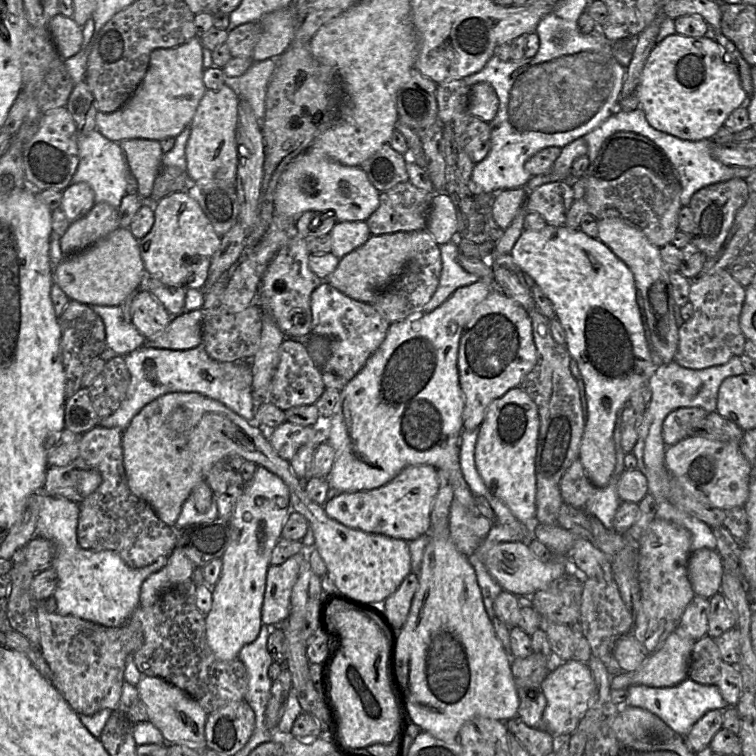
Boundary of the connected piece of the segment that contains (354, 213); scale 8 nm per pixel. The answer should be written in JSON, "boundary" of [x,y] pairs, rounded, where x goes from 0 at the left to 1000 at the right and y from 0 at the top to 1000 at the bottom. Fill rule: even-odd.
{"boundary":[[[409,194],[373,228],[362,255],[362,283],[392,290],[405,279],[422,279],[439,282],[446,294],[484,292],[501,272],[501,255],[478,221],[454,218]]]}

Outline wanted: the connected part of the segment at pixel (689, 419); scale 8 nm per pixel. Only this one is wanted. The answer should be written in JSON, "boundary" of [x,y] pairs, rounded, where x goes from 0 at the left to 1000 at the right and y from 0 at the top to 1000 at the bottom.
{"boundary":[[[925,538],[897,540],[885,546],[877,558],[877,582],[881,590],[909,579],[911,567],[938,546]]]}

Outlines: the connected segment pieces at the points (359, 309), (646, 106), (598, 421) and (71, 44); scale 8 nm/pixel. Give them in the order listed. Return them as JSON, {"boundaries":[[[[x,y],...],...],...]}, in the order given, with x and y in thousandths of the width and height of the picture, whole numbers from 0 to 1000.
{"boundaries":[[[[426,370],[414,385],[410,402],[413,413],[410,443],[426,443],[437,450],[438,470],[425,487],[427,505],[431,513],[451,517],[503,459],[517,429],[491,402],[458,392],[431,370]]],[[[896,44],[868,57],[839,123],[845,132],[845,143],[852,147],[854,159],[865,171],[911,187],[940,184],[958,167],[966,149],[989,135],[989,126],[975,98],[959,81],[956,62],[933,48],[913,49]]],[[[724,296],[716,304],[694,303],[679,325],[675,337],[677,339],[680,348],[690,357],[690,360],[698,362],[716,381],[720,389],[729,397],[733,410],[735,413],[735,421],[741,425],[742,430],[747,437],[749,459],[755,474],[761,475],[765,481],[774,511],[775,530],[778,537],[778,550],[772,567],[772,575],[769,585],[766,607],[769,608],[782,638],[788,644],[799,644],[806,639],[815,614],[812,565],[815,562],[816,553],[821,546],[823,541],[831,534],[832,526],[836,520],[851,509],[856,508],[858,501],[868,492],[868,488],[872,485],[868,484],[862,478],[857,455],[853,447],[845,406],[841,398],[843,381],[837,361],[832,356],[832,353],[791,315],[779,313],[767,303],[755,303],[749,299],[730,299]]],[[[75,19],[65,30],[77,71],[83,77],[99,74],[108,65],[110,36],[106,36],[95,22]]]]}

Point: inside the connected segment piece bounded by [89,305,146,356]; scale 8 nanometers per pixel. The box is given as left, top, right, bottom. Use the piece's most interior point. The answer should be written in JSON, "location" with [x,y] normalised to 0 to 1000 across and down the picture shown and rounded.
{"location":[161,446]}

